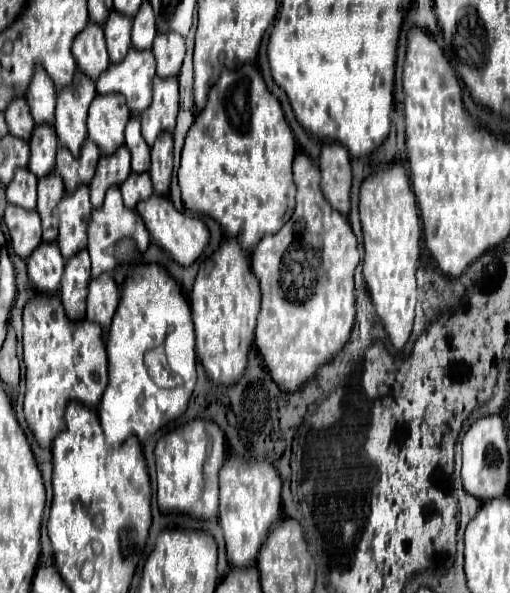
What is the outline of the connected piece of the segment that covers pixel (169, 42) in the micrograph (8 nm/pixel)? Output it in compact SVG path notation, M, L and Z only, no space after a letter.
M157 34L153 42L153 54L157 58L157 76L177 76L183 64L185 42L181 34Z

